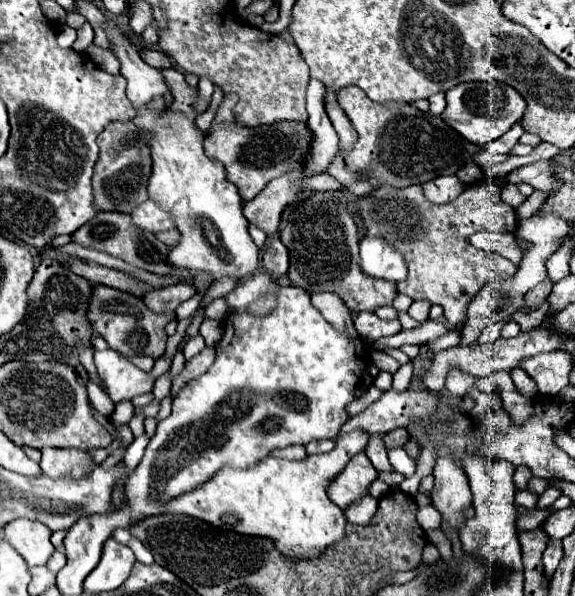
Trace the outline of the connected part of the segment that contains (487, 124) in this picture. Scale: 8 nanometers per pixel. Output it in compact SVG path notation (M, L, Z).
M469 82L447 90L447 106L441 118L469 142L475 140L473 144L487 146L489 142L503 136L523 116L523 112L525 100L511 86L499 82Z

